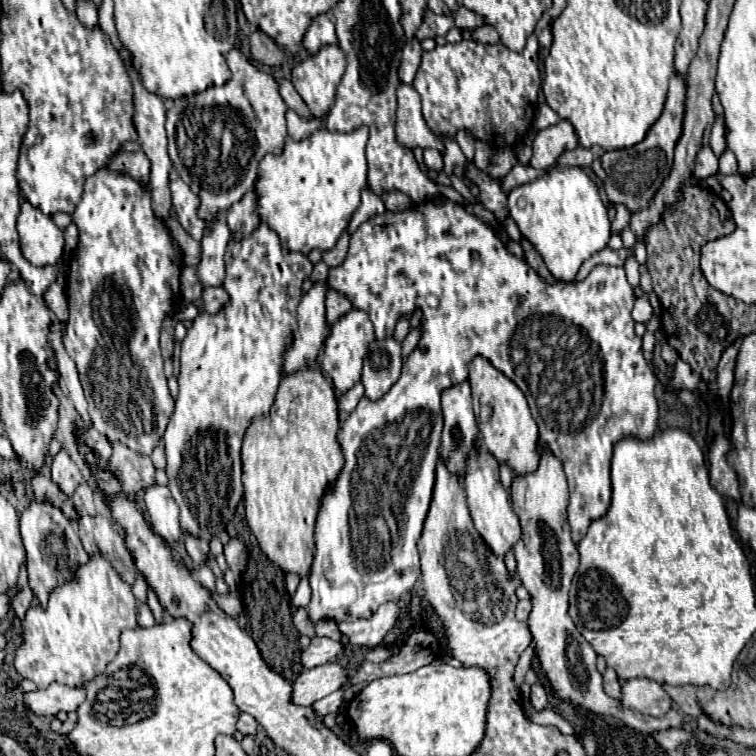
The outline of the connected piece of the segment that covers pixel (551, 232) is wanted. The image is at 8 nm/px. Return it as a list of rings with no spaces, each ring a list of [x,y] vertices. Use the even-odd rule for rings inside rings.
[[[581,167],[553,169],[545,177],[525,183],[509,193],[509,215],[521,235],[537,249],[557,281],[573,281],[583,261],[607,247],[611,223],[599,189]],[[525,197],[525,201],[519,201]]]

